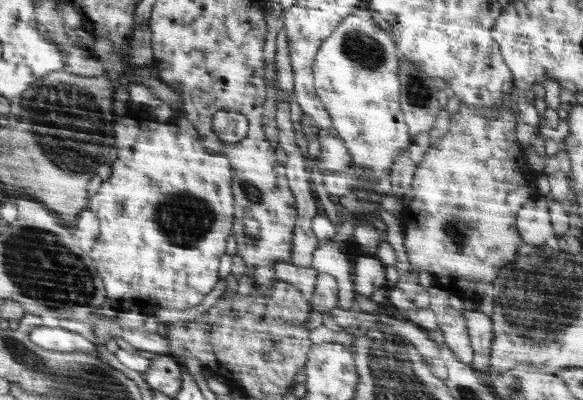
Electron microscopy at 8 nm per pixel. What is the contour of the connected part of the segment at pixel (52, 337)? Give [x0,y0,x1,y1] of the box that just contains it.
[29,325,101,359]

